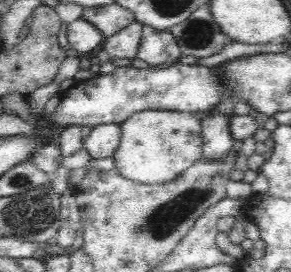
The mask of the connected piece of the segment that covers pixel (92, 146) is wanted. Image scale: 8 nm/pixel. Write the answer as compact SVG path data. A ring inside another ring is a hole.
M99 124L93 127L85 140L85 147L92 159L113 158L121 141L121 125Z

